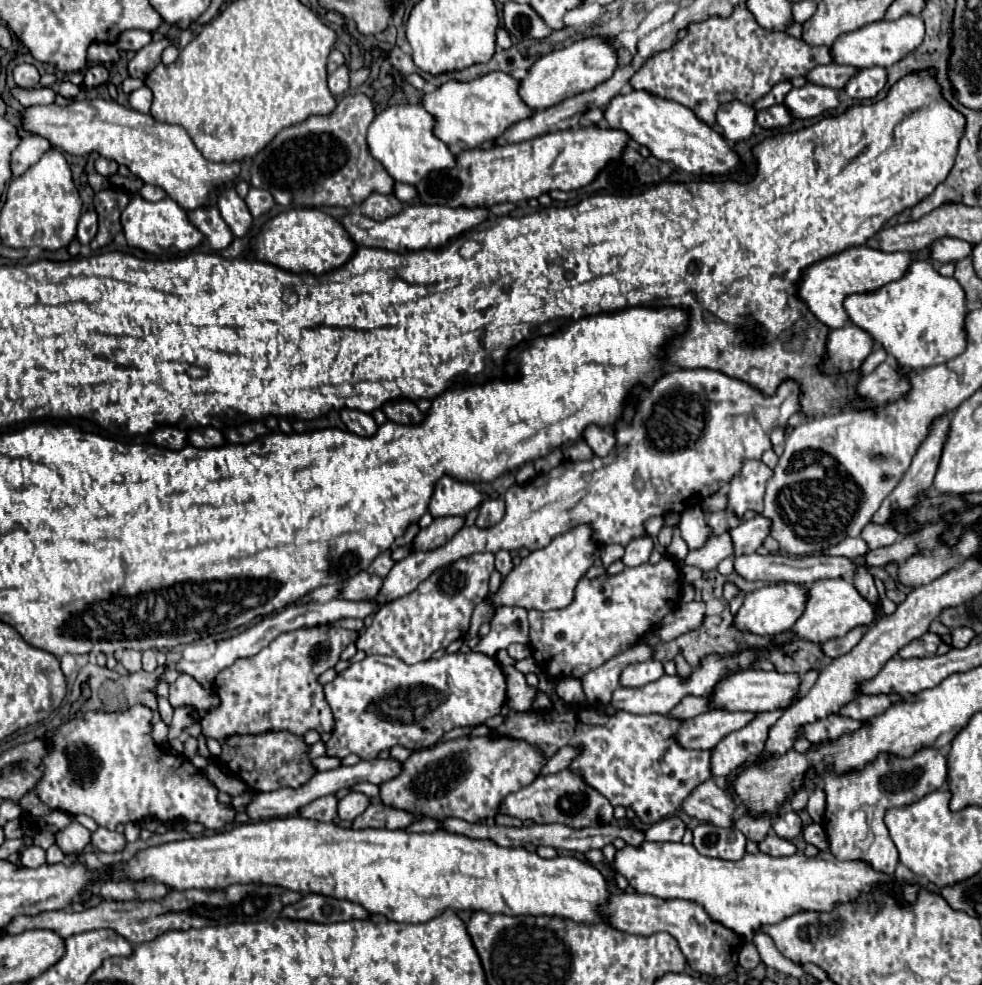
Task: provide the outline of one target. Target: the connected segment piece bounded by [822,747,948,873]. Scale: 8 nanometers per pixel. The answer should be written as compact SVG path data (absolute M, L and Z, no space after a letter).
M922 747L920 751L916 751L910 757L898 757L892 753L878 753L876 759L868 761L862 769L850 769L850 771L840 773L840 775L834 771L826 771L822 775L822 779L824 779L824 793L826 793L824 829L826 829L828 839L830 839L830 853L834 853L842 861L864 859L864 861L872 863L872 867L878 871L894 873L894 869L898 865L898 851L896 851L896 847L886 831L882 815L886 809L910 805L910 803L922 799L922 795L928 795L930 791L942 789L948 781L948 761L934 747Z

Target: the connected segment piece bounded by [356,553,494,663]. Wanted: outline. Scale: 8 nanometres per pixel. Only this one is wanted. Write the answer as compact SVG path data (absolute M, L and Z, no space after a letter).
M474 553L458 559L448 569L432 573L406 597L386 603L370 627L360 633L356 645L366 655L396 655L406 663L418 663L432 657L432 653L446 649L452 641L462 639L470 629L470 617L478 601L488 595L488 579L494 571L494 553Z

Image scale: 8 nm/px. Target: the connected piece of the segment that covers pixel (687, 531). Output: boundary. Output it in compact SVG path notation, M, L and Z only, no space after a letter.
M690 507L682 513L680 531L690 551L700 549L712 537L712 527L706 523L706 515L700 507Z

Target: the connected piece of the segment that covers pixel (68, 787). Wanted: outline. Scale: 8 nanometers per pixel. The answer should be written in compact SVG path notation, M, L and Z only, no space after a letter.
M132 707L130 711L122 713L88 711L80 719L74 719L48 733L52 747L50 755L46 755L46 775L36 787L42 803L64 813L84 813L108 831L114 831L118 823L142 821L146 817L168 823L186 819L202 823L206 829L222 829L226 823L230 823L234 819L234 811L216 801L218 791L208 783L202 771L192 767L192 763L182 755L176 757L162 753L162 749L154 745L150 737L150 719L152 711L148 707Z

